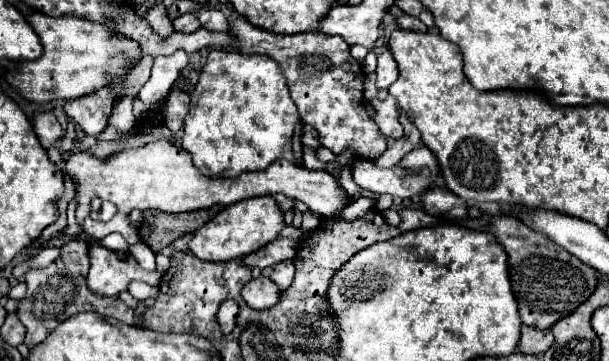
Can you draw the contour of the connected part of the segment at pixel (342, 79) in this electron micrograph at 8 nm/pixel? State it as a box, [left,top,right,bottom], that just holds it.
[228,20,386,160]

